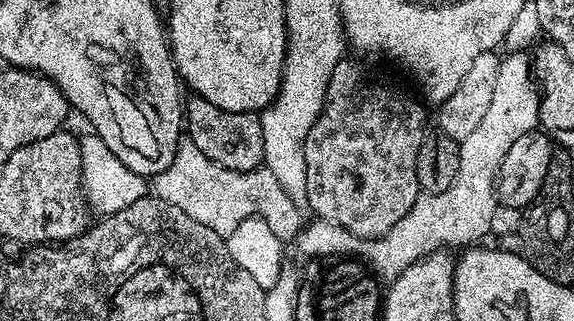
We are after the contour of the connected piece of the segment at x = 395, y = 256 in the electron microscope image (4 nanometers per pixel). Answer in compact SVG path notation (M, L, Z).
M517 51L506 54L499 65L499 77L495 77L495 94L491 97L491 106L487 108L487 114L483 122L472 133L459 143L459 173L455 173L455 181L443 193L438 195L418 194L415 205L386 235L380 235L377 239L361 239L349 231L343 230L339 225L329 223L325 219L314 218L313 223L306 222L302 226L295 240L297 251L307 258L313 259L316 255L337 255L336 257L360 257L382 280L395 280L408 266L415 265L426 255L442 249L464 248L466 245L477 245L482 242L484 236L490 234L492 215L499 206L495 184L497 170L507 157L507 149L519 141L528 131L538 126L541 113L541 97L539 88L535 82L531 59L525 51Z

